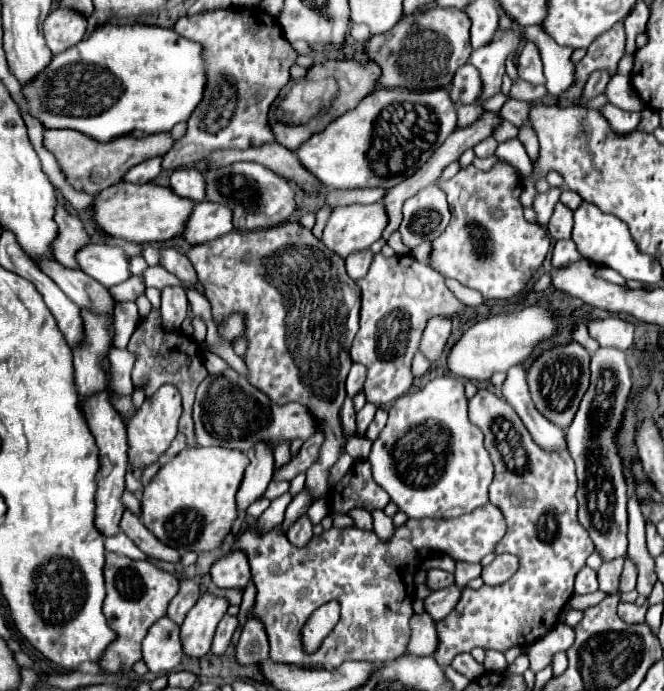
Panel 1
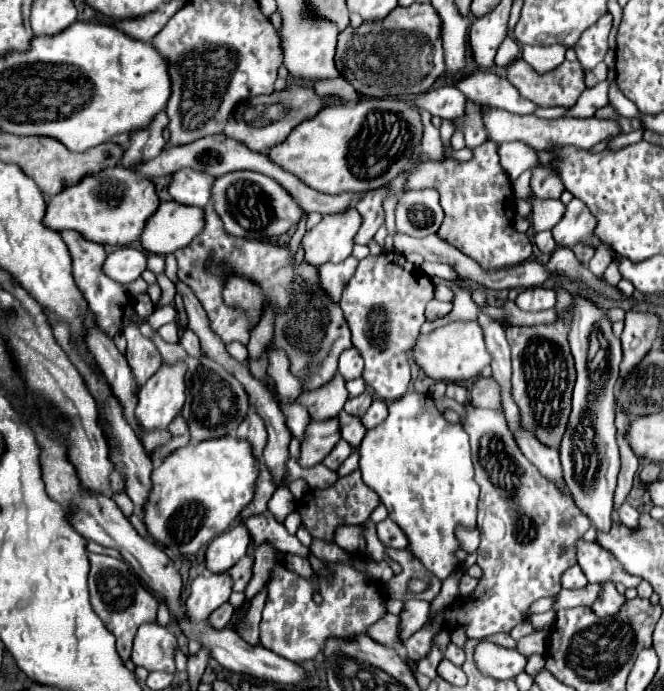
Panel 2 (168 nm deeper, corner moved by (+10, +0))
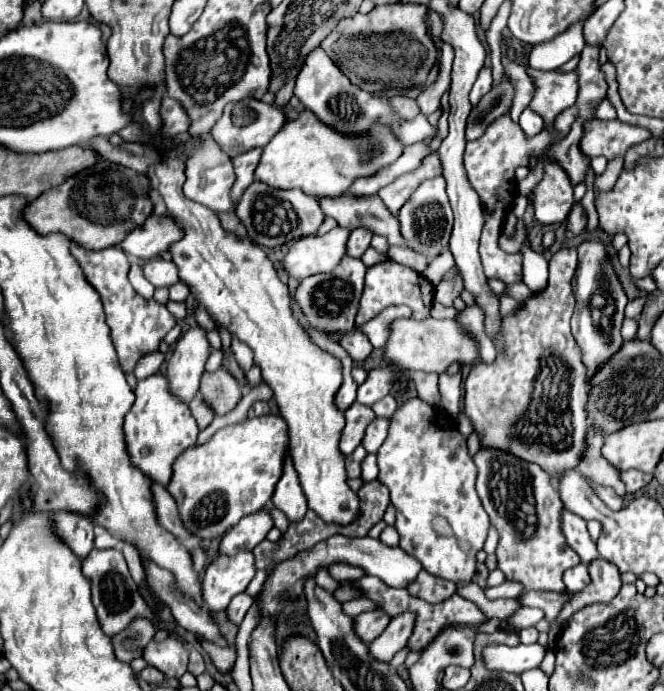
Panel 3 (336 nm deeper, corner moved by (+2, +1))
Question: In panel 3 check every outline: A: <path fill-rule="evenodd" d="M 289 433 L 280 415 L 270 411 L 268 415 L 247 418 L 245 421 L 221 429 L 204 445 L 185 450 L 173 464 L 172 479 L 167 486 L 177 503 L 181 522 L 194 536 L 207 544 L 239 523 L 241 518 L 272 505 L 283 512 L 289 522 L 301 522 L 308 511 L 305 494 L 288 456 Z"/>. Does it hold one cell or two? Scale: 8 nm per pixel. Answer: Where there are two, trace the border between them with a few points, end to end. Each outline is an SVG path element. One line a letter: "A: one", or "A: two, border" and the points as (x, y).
A: two, border (287, 455), (282, 466), (280, 479), (274, 486), (270, 499), (271, 504)

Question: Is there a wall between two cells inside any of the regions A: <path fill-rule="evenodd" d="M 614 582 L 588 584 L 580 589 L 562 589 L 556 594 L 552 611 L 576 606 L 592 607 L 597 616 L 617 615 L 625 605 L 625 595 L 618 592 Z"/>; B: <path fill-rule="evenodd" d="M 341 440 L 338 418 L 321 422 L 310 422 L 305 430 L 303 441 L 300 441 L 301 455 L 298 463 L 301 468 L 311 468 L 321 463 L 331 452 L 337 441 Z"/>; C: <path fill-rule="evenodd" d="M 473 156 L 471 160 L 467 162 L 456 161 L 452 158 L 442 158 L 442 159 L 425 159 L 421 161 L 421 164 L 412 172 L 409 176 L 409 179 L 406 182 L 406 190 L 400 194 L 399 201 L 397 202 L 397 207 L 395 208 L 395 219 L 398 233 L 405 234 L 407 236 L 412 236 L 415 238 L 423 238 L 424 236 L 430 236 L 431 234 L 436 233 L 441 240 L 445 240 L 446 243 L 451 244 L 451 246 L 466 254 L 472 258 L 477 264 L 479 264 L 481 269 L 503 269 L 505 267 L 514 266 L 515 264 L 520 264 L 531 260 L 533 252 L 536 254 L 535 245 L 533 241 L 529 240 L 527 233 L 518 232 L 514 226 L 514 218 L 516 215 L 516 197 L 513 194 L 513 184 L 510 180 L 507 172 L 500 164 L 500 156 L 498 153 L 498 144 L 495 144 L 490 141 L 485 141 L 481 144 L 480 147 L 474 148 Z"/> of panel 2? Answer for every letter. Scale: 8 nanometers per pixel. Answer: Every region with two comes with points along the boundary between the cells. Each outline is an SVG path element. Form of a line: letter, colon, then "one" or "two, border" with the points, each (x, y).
A: two, border (603, 584), (603, 589), (592, 604), (592, 607)
B: one
C: two, border (406, 189), (416, 190), (431, 187), (438, 193), (443, 217), (436, 233)

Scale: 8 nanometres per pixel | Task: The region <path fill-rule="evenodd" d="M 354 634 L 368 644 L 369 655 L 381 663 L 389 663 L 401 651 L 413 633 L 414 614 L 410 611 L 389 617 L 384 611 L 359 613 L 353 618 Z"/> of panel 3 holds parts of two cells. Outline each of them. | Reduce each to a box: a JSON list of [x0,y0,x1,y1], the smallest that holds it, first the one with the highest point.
[[353,610,391,644],[368,611,414,663]]

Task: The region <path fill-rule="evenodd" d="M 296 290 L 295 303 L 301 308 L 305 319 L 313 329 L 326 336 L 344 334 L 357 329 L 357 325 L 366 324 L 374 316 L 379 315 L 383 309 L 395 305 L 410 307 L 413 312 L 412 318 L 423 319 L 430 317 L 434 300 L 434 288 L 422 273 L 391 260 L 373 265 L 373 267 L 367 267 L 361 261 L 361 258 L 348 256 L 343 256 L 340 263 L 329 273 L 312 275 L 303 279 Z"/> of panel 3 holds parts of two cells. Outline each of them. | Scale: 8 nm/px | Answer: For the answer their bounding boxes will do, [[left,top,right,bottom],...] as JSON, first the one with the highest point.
[[295,256,368,336],[356,261,434,324]]

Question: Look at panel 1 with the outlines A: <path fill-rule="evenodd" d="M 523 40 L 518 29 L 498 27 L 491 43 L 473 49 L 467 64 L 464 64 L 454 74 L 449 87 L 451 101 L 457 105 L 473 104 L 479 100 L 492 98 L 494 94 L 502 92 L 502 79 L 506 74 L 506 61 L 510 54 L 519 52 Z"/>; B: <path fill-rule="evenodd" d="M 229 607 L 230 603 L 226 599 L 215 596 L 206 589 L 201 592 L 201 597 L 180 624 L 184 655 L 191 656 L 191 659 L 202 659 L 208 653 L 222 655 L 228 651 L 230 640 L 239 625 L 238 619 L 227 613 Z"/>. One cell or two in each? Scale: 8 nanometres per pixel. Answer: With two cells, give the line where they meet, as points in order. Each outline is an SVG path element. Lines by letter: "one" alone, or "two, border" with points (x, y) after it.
A: two, border (468, 63), (479, 73), (482, 85), (480, 99)
B: two, border (226, 612), (215, 628), (210, 644), (210, 652)

